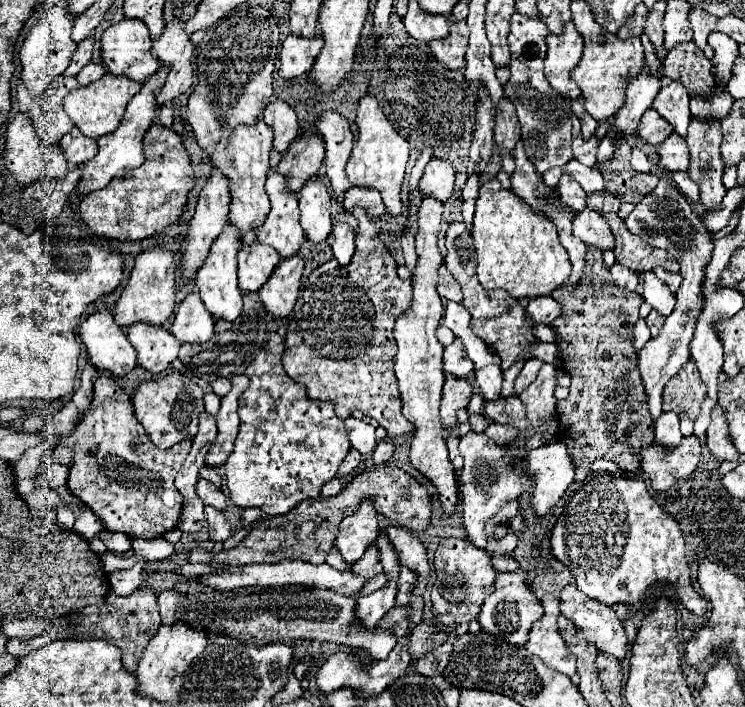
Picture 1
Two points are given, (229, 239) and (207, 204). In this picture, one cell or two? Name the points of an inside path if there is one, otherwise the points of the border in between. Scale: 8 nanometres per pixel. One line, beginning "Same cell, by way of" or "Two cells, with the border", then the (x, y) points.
Two cells, with the border (195, 277), (196, 272), (204, 263), (212, 244), (224, 231), (226, 224), (229, 223)

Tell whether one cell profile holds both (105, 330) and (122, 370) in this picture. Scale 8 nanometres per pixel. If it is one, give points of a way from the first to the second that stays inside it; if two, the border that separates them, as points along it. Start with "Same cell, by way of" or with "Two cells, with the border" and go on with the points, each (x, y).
Same cell, by way of (114, 351)

